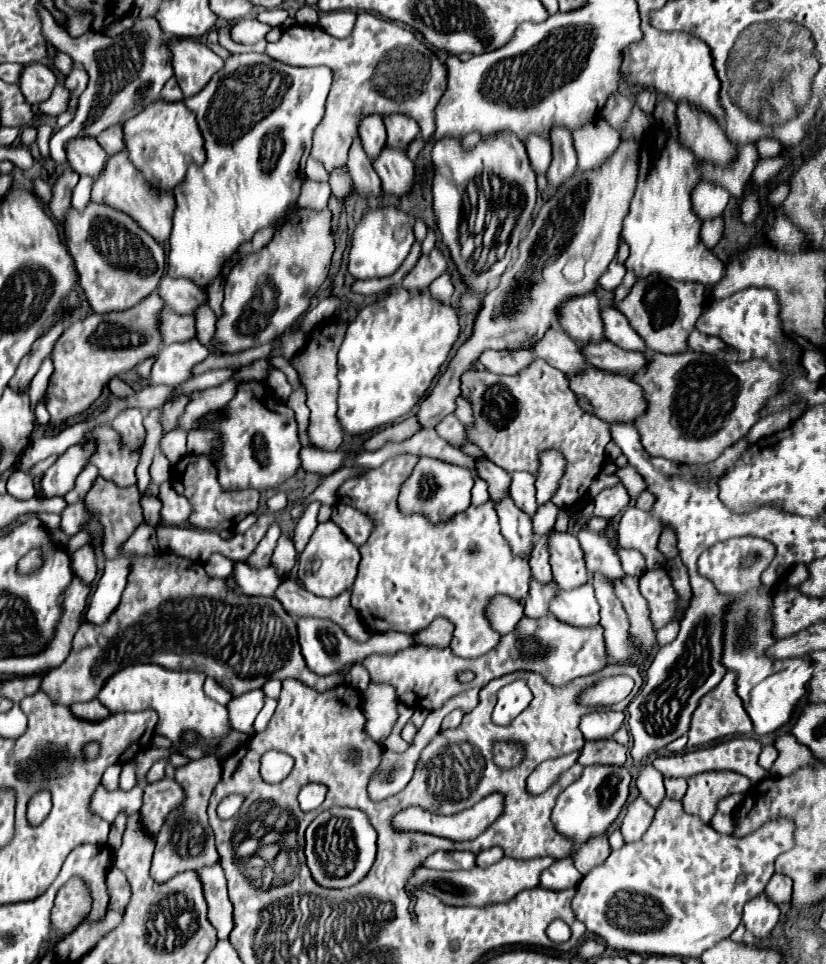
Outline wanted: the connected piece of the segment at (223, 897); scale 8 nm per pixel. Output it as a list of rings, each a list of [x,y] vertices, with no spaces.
[[[212,864],[210,868],[198,868],[204,898],[208,904],[208,920],[218,930],[218,938],[228,938],[232,930],[232,904],[226,892],[226,878],[220,864]]]

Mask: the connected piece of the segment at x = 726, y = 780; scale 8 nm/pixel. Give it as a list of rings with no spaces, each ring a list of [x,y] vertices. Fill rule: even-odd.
[[[702,772],[700,776],[688,778],[688,790],[682,798],[682,806],[688,814],[694,814],[708,824],[722,798],[744,794],[750,786],[750,780],[736,772]]]

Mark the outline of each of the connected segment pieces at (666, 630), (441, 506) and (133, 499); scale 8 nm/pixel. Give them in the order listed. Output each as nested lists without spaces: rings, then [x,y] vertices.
[[[674,618],[664,628],[660,628],[656,632],[656,638],[658,638],[660,646],[664,646],[664,644],[668,644],[668,642],[672,642],[676,638],[676,634],[678,634],[678,622],[680,622],[680,618]]]
[[[420,458],[408,480],[402,484],[398,494],[398,508],[404,514],[422,514],[430,524],[446,524],[452,516],[464,512],[470,506],[470,490],[474,474],[468,468],[454,466],[436,458]]]
[[[96,478],[96,484],[92,484],[90,492],[86,494],[86,506],[98,514],[100,524],[104,526],[104,552],[106,558],[116,556],[116,548],[134,532],[134,528],[144,522],[142,518],[142,510],[140,510],[140,492],[138,486],[128,486],[128,488],[120,488],[104,478]]]

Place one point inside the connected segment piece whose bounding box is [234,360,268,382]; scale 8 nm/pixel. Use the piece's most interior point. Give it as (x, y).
(257, 371)

